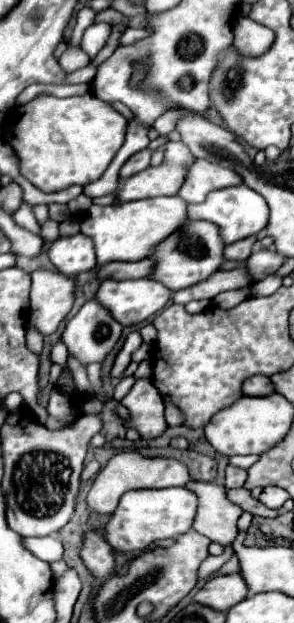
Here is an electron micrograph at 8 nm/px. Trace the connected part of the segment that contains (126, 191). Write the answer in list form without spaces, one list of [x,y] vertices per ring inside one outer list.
[[[168,142],[164,152],[164,164],[156,168],[150,166],[126,180],[120,180],[116,204],[154,196],[174,196],[184,182],[184,166],[188,166],[188,162],[178,162],[176,142]]]

